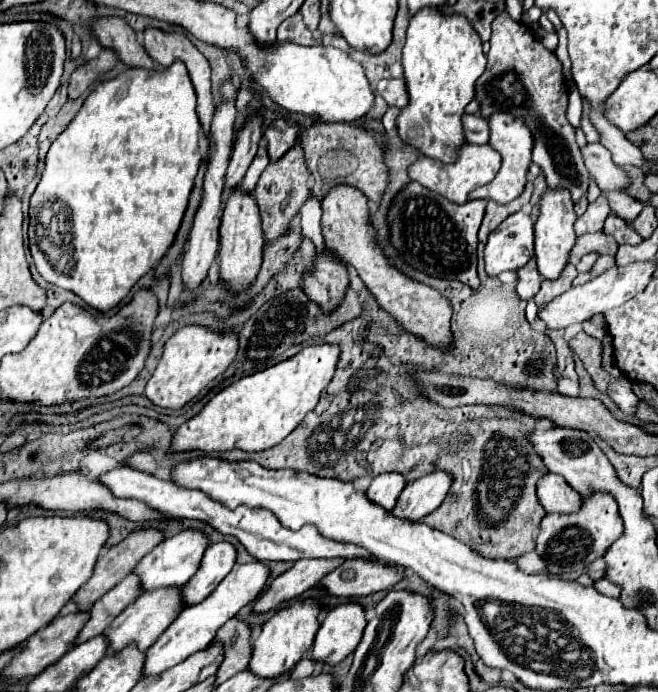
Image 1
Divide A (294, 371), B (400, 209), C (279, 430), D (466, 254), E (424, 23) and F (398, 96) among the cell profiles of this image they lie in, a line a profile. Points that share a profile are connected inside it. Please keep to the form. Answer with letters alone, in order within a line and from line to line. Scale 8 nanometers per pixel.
A C
B D
E
F

